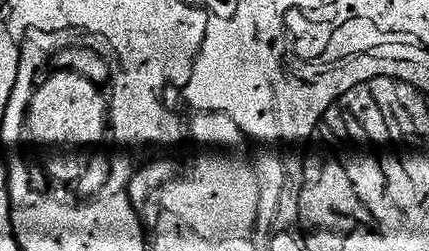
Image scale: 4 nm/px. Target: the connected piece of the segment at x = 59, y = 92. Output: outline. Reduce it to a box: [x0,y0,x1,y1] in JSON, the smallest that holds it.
[30,47,112,183]

